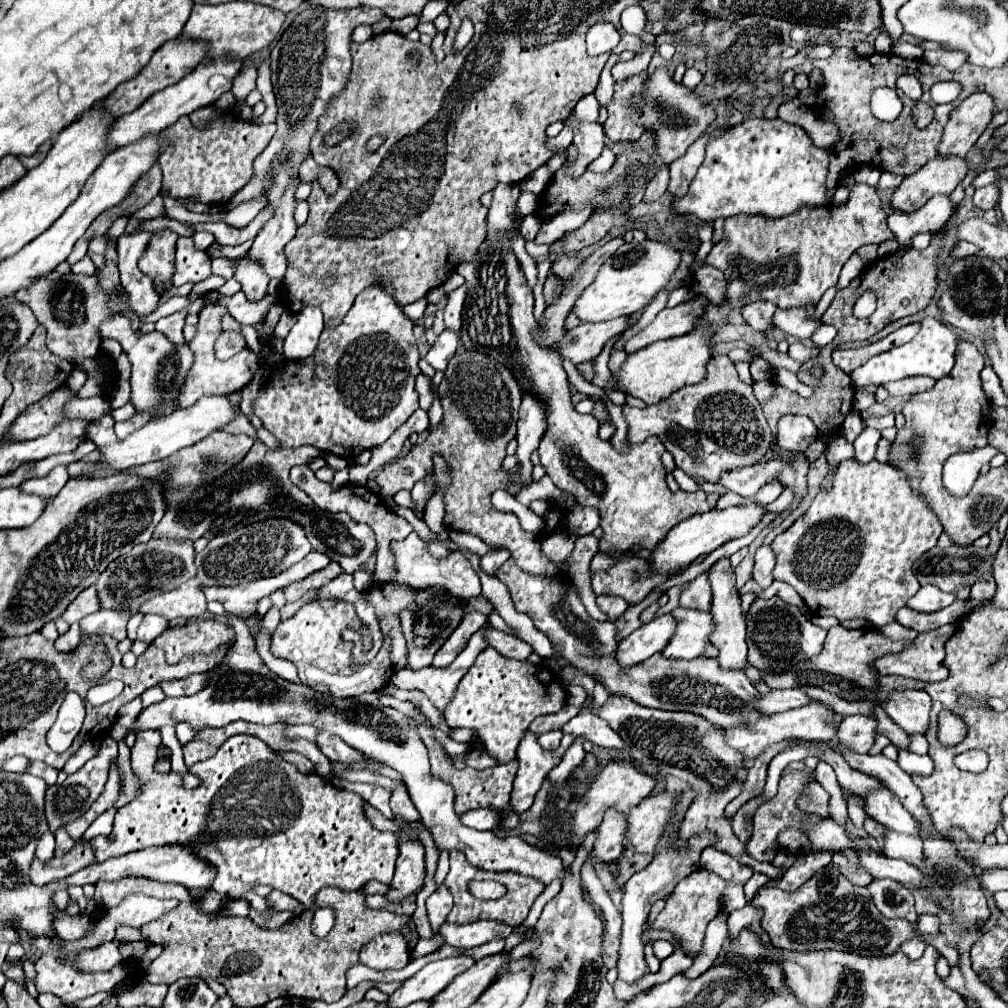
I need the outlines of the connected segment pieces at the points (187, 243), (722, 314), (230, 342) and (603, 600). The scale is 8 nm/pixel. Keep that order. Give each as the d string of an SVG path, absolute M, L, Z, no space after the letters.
M179 237L175 255L175 273L171 277L171 283L179 287L187 281L203 281L209 275L211 275L211 257L207 253L197 251L191 237Z
M857 183L851 189L847 203L801 207L787 217L763 217L763 215L737 215L725 219L725 235L707 255L707 263L721 269L727 277L725 301L721 305L705 305L705 313L699 317L695 329L711 327L709 345L745 341L749 347L757 347L761 357L773 369L799 371L799 363L789 355L783 355L768 347L764 332L753 331L743 315L741 307L757 300L768 300L777 307L790 309L797 305L817 305L821 295L837 283L841 267L851 253L861 245L881 243L895 237L887 227L887 215L881 207L875 187Z
M223 331L215 341L215 357L217 359L229 359L241 349L247 349L245 337L239 331Z
M597 595L597 605L609 615L609 621L617 621L629 607L627 601L613 595Z

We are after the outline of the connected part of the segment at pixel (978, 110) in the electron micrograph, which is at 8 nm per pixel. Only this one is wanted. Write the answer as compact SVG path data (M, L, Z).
M973 93L965 101L961 101L951 113L949 121L943 129L943 137L937 145L939 157L965 157L979 135L985 131L993 117L993 99L987 93Z

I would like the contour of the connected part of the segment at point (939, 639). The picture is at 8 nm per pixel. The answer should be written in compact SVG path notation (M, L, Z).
M951 624L943 625L929 633L919 633L901 653L879 657L873 669L879 675L903 675L919 681L943 681L949 671L945 669L945 641L951 637Z

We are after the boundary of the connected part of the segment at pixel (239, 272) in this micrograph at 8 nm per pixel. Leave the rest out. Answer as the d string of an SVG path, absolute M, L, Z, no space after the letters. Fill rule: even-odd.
M245 255L235 267L235 279L243 285L243 293L247 301L261 301L267 297L267 283L265 273L261 273L261 265L253 265L249 255Z

